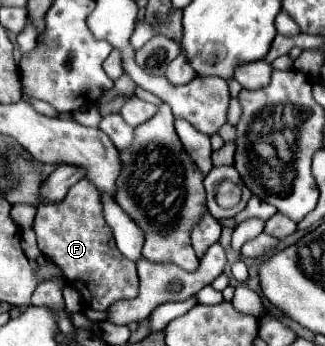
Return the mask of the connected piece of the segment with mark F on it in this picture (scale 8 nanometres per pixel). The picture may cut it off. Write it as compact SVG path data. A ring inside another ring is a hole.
M87 179L75 183L61 203L41 205L35 217L37 243L45 257L61 267L69 285L73 285L83 301L97 311L107 311L121 299L133 299L139 289L136 264L123 257L111 237L111 229L103 221L103 205L99 191ZM127 263L133 267L127 271Z

